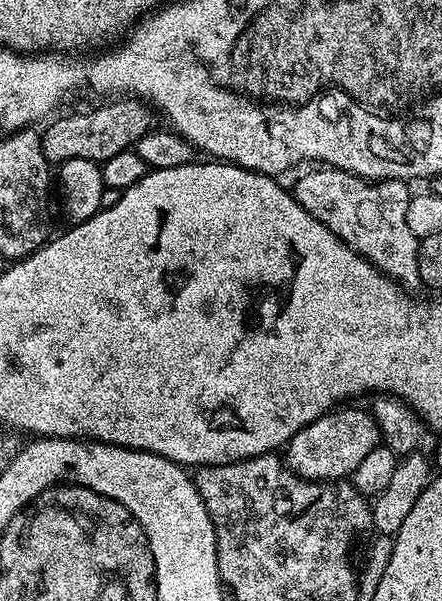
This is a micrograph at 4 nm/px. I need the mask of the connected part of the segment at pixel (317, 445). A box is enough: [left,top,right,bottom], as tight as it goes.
[283,407,383,483]

